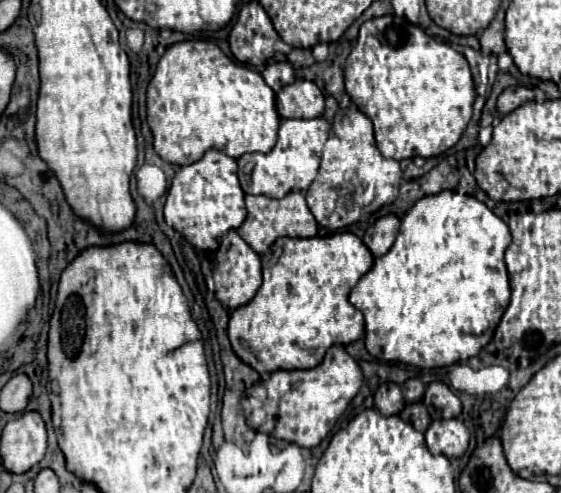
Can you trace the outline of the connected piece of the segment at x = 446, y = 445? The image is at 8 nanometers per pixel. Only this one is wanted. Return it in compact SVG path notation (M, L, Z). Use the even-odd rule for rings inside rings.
M461 419L433 421L425 431L425 439L433 455L447 455L447 459L459 459L469 447L469 429Z

